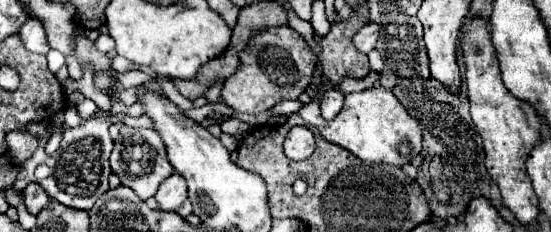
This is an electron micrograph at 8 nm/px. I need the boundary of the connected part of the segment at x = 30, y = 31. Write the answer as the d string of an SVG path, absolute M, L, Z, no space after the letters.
M27 20L21 26L19 36L21 36L21 42L25 44L25 48L29 52L35 52L35 54L47 54L49 52L49 44L45 40L45 30L43 30L39 20Z

